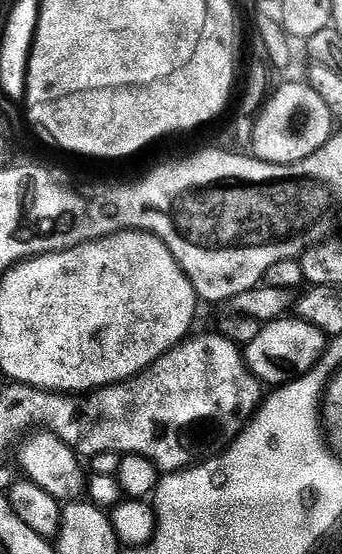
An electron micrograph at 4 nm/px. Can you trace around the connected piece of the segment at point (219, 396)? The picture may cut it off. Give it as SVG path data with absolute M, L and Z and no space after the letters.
M220 333L214 335L200 335L198 337L191 336L187 338L181 345L172 351L160 356L155 363L147 367L141 375L135 375L133 379L127 379L125 383L114 383L111 387L99 387L97 391L88 391L85 393L43 393L30 395L30 403L26 403L26 407L38 407L38 425L44 425L45 430L52 432L60 441L68 444L79 456L91 457L100 453L108 453L115 451L123 455L139 455L145 459L150 459L162 473L173 473L180 470L187 470L192 464L195 464L202 456L200 456L215 439L231 439L239 434L247 421L261 406L264 397L263 384L257 376L249 371L249 366L245 361L243 352L239 351L239 346L230 339L223 337Z

